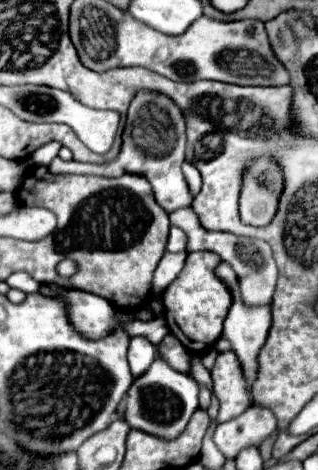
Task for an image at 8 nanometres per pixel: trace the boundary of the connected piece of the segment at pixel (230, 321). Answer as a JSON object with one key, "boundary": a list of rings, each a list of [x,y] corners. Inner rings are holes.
{"boundary":[[[222,262],[218,268],[216,268],[216,274],[232,288],[232,294],[234,294],[234,304],[226,316],[226,322],[224,322],[224,330],[222,330],[222,338],[226,338],[232,346],[232,352],[238,356],[240,360],[240,366],[242,366],[242,374],[246,378],[246,386],[248,390],[252,388],[256,376],[258,376],[258,352],[260,348],[264,346],[266,342],[266,336],[268,336],[268,330],[270,330],[270,308],[268,306],[262,306],[262,308],[246,308],[242,306],[240,302],[240,294],[238,294],[238,282],[236,282],[236,276],[232,272],[232,268]]]}

